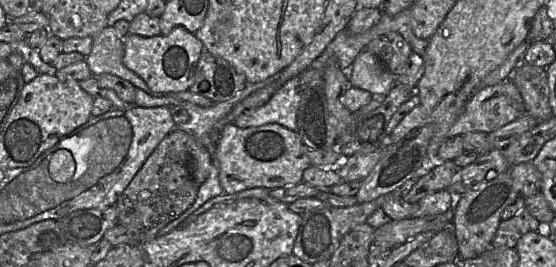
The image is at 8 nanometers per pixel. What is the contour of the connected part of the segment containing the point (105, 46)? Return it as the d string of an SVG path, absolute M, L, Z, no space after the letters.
M107 26L93 38L92 50L85 57L92 76L98 77L102 74L115 75L151 96L162 96L152 92L136 73L123 64L123 38L118 35L113 26Z

